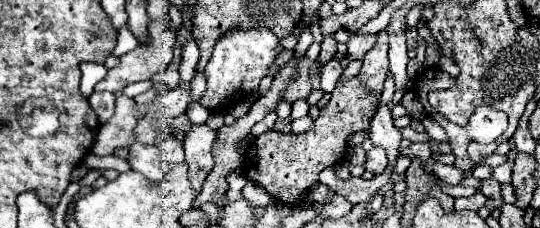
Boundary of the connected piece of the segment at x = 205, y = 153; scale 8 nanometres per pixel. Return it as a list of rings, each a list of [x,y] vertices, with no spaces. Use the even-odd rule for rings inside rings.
[[[206,124],[192,126],[190,130],[186,130],[184,152],[186,152],[186,162],[188,162],[188,176],[194,188],[200,188],[206,176],[214,168],[214,160],[212,160],[214,140],[216,140],[216,132],[208,128]]]

